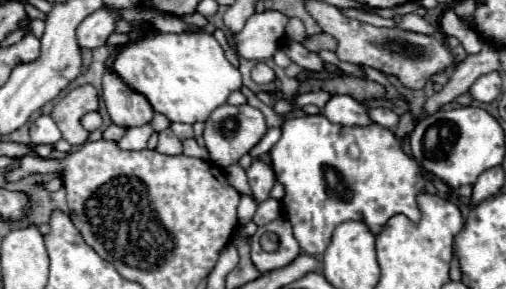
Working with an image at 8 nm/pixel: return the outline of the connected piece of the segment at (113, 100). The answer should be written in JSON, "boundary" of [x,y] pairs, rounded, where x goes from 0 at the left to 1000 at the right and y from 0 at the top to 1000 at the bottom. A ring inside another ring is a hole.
{"boundary":[[[215,246],[204,260],[204,349],[219,419],[247,446],[298,426],[306,391],[283,329],[259,315],[231,260],[219,260]]]}

